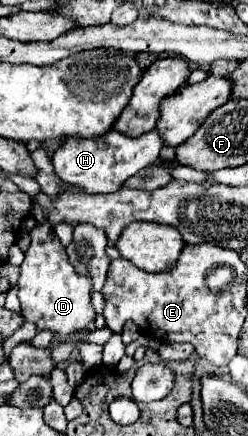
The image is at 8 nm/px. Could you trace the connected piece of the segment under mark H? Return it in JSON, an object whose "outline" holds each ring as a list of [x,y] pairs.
{"outline":[[[116,130],[106,132],[96,140],[72,140],[68,138],[52,156],[54,172],[70,184],[82,186],[88,194],[116,192],[130,176],[158,160],[162,148],[162,138],[158,130],[142,134],[140,138],[128,138]]]}

